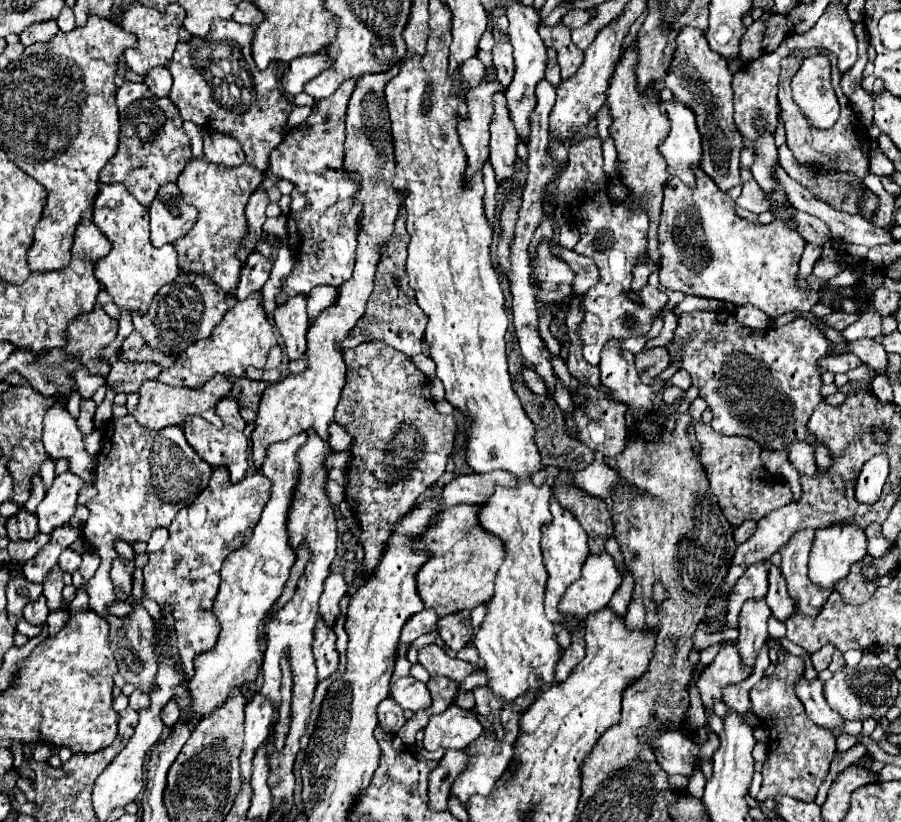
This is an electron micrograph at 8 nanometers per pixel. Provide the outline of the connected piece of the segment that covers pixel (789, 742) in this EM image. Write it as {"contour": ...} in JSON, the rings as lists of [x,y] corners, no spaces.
{"contour":[[[768,642],[770,648],[774,648],[780,656],[776,670],[772,676],[762,678],[752,690],[750,690],[750,700],[752,700],[752,712],[762,720],[764,728],[770,734],[770,744],[768,744],[768,758],[762,768],[762,788],[756,796],[758,802],[764,802],[772,796],[784,794],[802,802],[814,802],[814,796],[818,792],[818,786],[828,774],[830,760],[836,752],[836,738],[832,736],[830,730],[814,724],[804,708],[798,696],[794,696],[794,680],[804,674],[804,662],[798,656],[790,656],[780,644]]]}

